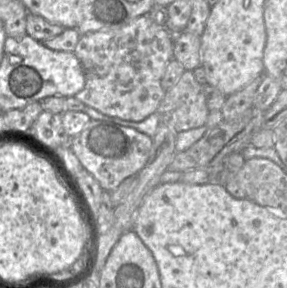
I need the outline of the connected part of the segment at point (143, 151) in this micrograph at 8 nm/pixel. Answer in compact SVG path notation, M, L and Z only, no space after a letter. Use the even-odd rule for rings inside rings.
M91 119L82 132L71 139L71 149L83 167L94 176L103 190L114 191L123 180L139 173L152 159L152 138L133 128Z

